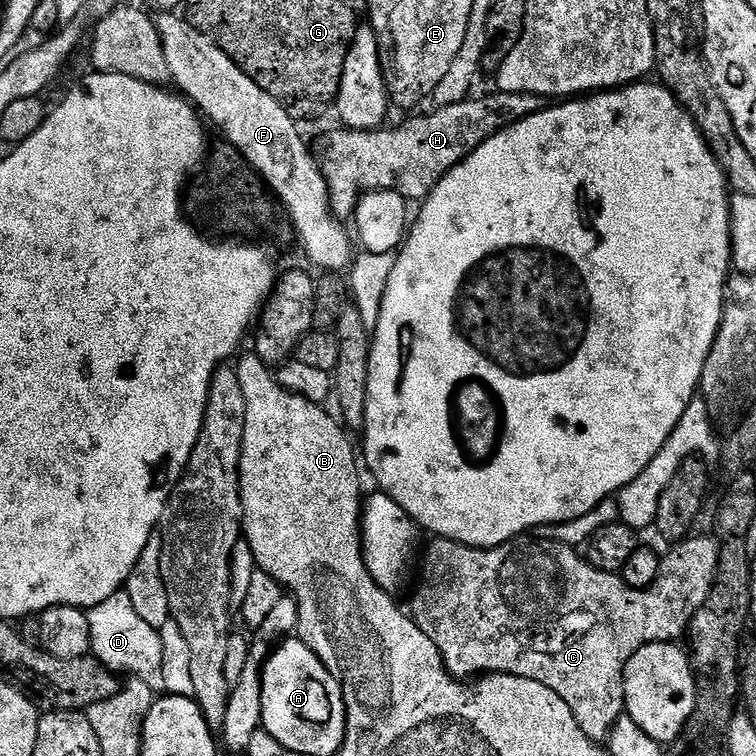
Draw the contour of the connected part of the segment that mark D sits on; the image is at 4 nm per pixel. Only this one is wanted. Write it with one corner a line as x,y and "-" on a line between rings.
116,593
98,603
88,612
90,634
92,635
91,653
112,671
131,674
142,679
154,694
164,692
162,674
162,638
159,629
150,626
135,613
127,594

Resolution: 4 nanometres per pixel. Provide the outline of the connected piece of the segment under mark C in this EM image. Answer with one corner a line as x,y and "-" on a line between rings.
693,535
687,540
681,540
661,559
658,578
649,588
632,588
626,583
623,575
614,572
603,572
598,570
593,564
588,563
583,555
580,556
575,547
571,544
559,544
558,542
546,542
535,538
517,538
507,540
504,544
499,544
496,548
472,548
468,544
460,544
456,540
445,540
443,538
433,539
432,545
428,548
428,553
424,556
424,577
420,580
420,585
416,588
416,597
412,600
410,615
422,631
434,642
434,646
440,651
440,657
444,660
444,667
454,678
480,678
485,674
499,674
502,676
517,676
526,678
534,682
542,682
574,714
582,734
586,738
597,742
607,741
612,732
612,727
625,715
624,706
624,671
630,662
630,658
640,648
645,648
647,644
666,644
676,642
687,633
688,625
691,624
694,614
706,602
710,590
716,584
716,578
720,570
720,546
711,535

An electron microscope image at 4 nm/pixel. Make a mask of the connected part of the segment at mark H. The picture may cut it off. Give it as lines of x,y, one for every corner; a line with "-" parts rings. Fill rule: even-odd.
492,90
481,100
469,98
445,108
437,107
429,116
416,116
397,128
381,126
375,132
339,130
324,148
322,171
328,183
328,198
337,218
351,217
362,194
396,192
409,202
423,202
432,187
454,166
458,166
478,146
494,134
543,112
543,96
525,92

